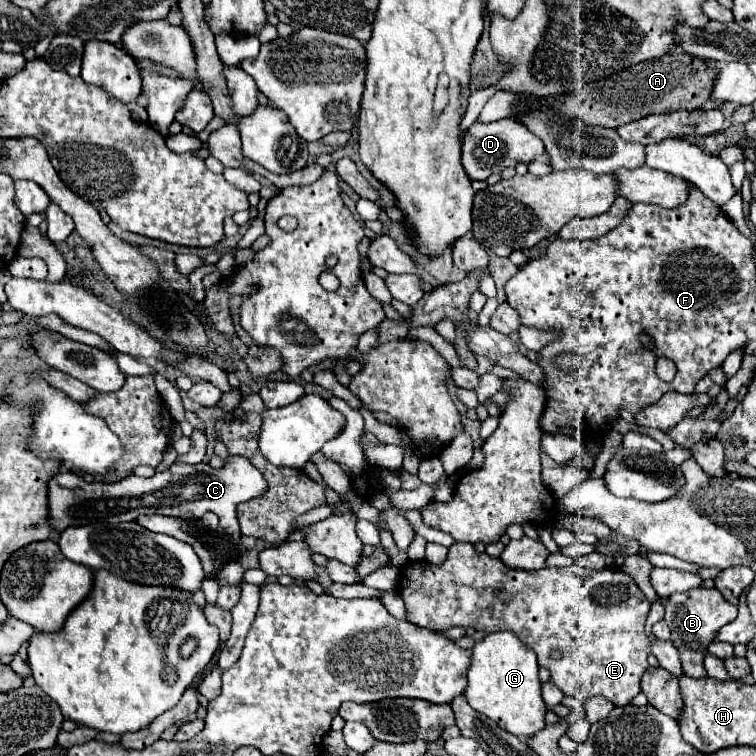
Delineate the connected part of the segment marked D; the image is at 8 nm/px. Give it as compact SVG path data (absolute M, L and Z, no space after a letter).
M498 119L492 123L474 121L462 137L462 165L470 179L484 181L492 173L502 173L506 167L516 167L518 163L530 163L540 155L544 155L542 141L516 119Z

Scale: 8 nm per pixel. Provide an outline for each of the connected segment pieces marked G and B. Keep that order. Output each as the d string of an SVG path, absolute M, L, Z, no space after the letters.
M512 631L488 633L474 645L472 651L474 655L468 669L468 687L464 691L470 707L490 717L522 741L544 729L546 705L540 693L536 653L528 649Z
M694 587L692 591L672 593L668 597L668 601L666 601L666 617L664 619L668 621L674 643L686 645L690 649L706 651L708 645L714 641L718 629L724 627L726 623L734 621L736 613L738 613L738 609L734 605L730 605L728 601L724 601L720 591L706 589L706 587Z

